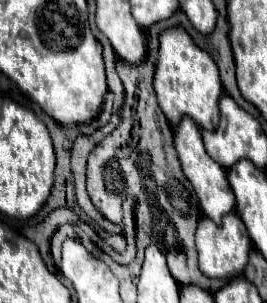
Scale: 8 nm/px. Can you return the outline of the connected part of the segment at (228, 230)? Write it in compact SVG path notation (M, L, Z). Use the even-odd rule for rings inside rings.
M228 212L222 218L222 226L214 224L210 218L202 218L196 226L196 248L198 248L198 264L204 276L208 278L226 278L240 274L248 262L250 252L250 236L236 212Z

